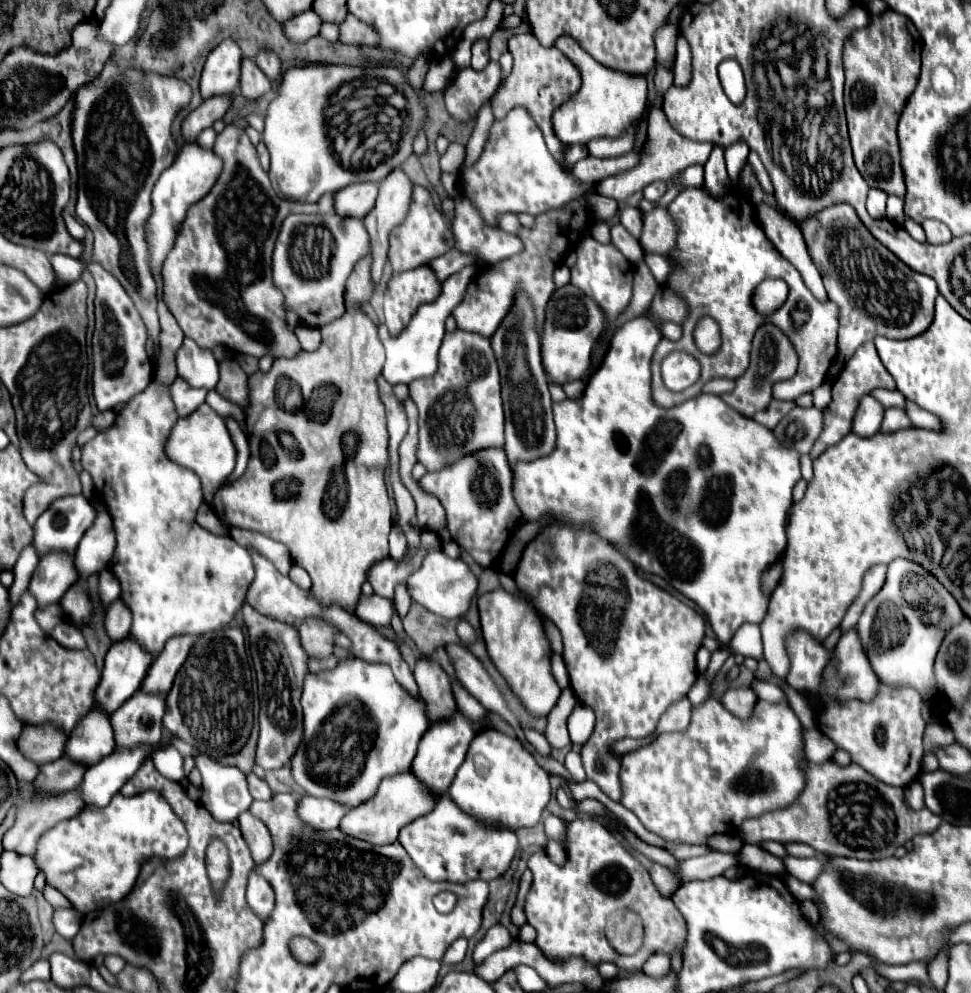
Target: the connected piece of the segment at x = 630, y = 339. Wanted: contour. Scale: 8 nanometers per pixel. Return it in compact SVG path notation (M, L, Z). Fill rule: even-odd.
M638 316L638 318L628 320L612 336L610 348L608 348L600 368L590 376L582 398L578 398L578 400L566 398L562 402L552 404L554 422L556 422L556 430L558 430L556 450L550 456L538 458L534 462L522 462L522 464L516 466L514 498L516 498L516 504L522 512L524 522L540 522L540 520L548 518L552 522L548 522L546 526L552 526L554 522L560 522L560 524L566 524L566 526L572 526L572 528L586 528L586 530L598 534L600 538L604 538L616 550L622 550L622 554L638 570L648 572L648 574L656 574L656 576L664 578L666 582L672 580L670 584L678 592L682 592L686 598L696 602L696 606L700 606L700 610L708 616L708 622L710 622L716 638L722 644L728 644L732 634L738 630L738 626L742 626L744 622L760 624L764 614L766 614L768 596L762 594L762 590L760 590L760 574L772 562L780 560L782 554L784 554L784 548L786 548L786 520L788 520L788 510L792 506L792 488L802 478L800 476L800 460L798 460L800 454L792 448L780 446L780 442L774 438L774 434L766 426L758 424L756 420L752 420L748 416L738 414L716 394L704 394L702 392L702 394L686 400L680 406L672 406L672 408L658 406L652 398L650 360L652 360L654 348L660 342L660 338L662 338L660 332L656 330L656 326L646 316Z

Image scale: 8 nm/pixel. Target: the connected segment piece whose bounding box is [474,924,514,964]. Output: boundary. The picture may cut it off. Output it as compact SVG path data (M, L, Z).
M502 924L492 926L492 928L486 932L484 940L474 948L474 962L476 962L476 964L482 964L486 956L492 956L494 952L508 948L508 946L512 944L512 940L514 940L514 938L512 938L512 934L510 934L510 930L508 930L506 926L502 926Z

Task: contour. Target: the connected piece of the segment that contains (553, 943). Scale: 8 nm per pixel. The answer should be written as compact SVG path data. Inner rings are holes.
M578 818L568 826L568 860L564 866L556 866L548 860L548 856L544 852L536 852L528 860L528 868L534 874L534 882L532 882L532 888L526 896L526 918L528 918L528 924L532 924L536 928L536 932L538 932L536 946L542 950L542 954L548 960L562 962L562 960L574 956L574 958L580 958L584 962L592 960L592 964L612 962L622 972L634 974L634 972L640 972L644 962L656 952L664 952L668 956L672 956L674 952L680 952L680 954L684 952L684 946L686 946L684 942L686 942L686 934L688 934L684 916L674 906L672 898L664 898L656 890L646 868L632 854L628 854L624 850L624 846L608 832L608 828L604 824L600 824L600 820ZM616 908L628 908L642 918L646 940L642 944L642 948L632 956L618 954L610 946L608 938L604 936L604 918Z

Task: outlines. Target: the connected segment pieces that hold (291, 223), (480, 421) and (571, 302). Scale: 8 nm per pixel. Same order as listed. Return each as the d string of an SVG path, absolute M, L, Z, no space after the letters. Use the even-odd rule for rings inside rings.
M290 214L278 234L274 256L272 256L272 282L284 294L284 310L296 312L302 324L312 328L322 328L328 322L344 314L344 284L354 268L354 264L368 252L370 238L364 230L362 220L340 218L332 214ZM306 236L324 236L318 238L314 246L306 246Z
M456 330L452 334L446 332L442 348L440 348L440 366L432 378L414 380L410 386L410 398L418 406L418 450L416 458L428 472L438 472L464 456L486 448L502 448L504 444L504 414L500 400L500 376L494 352L490 348L488 338L480 338L478 334L468 334ZM462 394L470 398L472 404L462 404Z
M566 284L562 288L556 288L556 292L550 296L550 302L546 306L546 320L544 320L544 332L542 332L542 366L546 374L556 384L566 384L572 380L580 380L588 374L590 368L590 354L596 338L600 336L604 328L604 316L600 308L582 294L576 286Z

